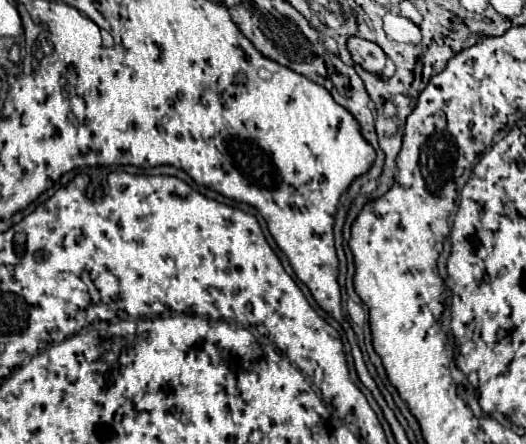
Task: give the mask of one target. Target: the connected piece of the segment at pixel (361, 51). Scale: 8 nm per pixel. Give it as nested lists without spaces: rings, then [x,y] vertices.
[[[350,37],[348,41],[348,49],[352,53],[352,59],[364,67],[366,71],[378,75],[378,77],[384,77],[382,71],[384,71],[384,65],[386,65],[386,53],[372,41],[366,41],[366,39],[360,39],[360,37]]]

